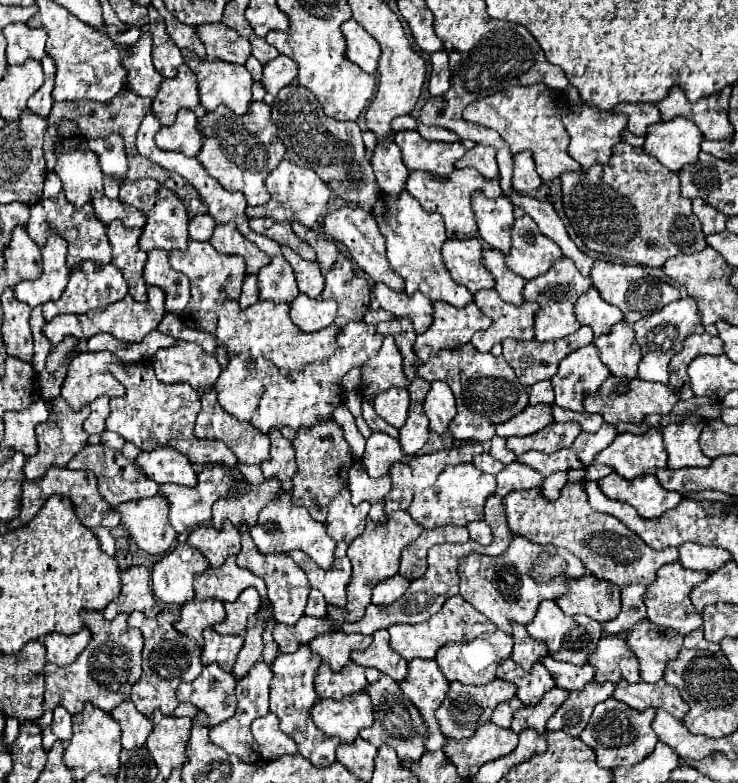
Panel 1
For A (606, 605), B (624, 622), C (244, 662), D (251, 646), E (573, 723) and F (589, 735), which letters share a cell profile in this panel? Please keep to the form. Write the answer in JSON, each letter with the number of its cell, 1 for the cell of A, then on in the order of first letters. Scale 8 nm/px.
{"A":1,"B":2,"C":3,"D":3,"E":4,"F":5}

